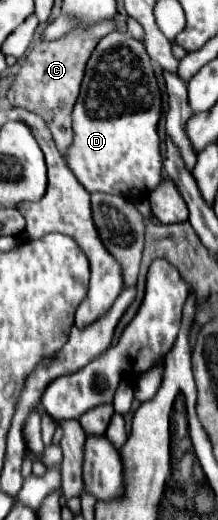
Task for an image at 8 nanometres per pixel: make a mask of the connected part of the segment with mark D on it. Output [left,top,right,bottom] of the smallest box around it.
[66,31,162,197]

